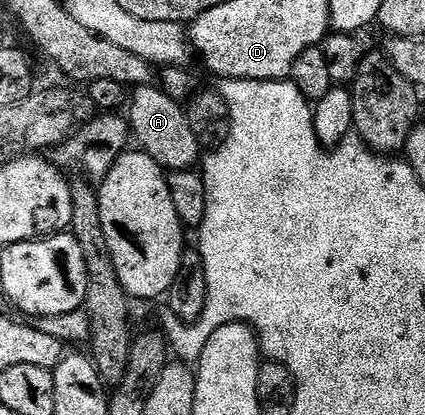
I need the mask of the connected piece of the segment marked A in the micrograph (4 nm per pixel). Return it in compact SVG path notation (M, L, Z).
M160 86L136 88L127 103L127 118L132 138L141 142L138 143L140 150L150 155L166 172L191 171L198 166L203 148L195 137L195 129L191 129L186 108L172 100Z

